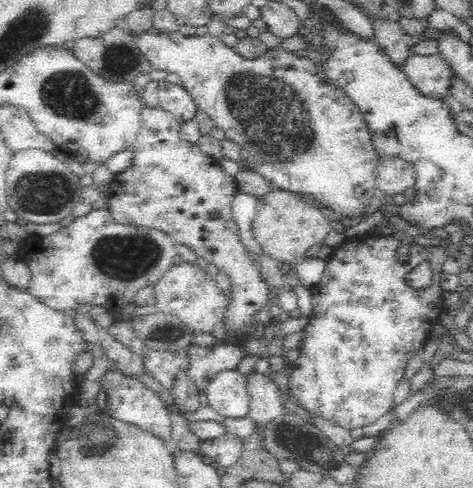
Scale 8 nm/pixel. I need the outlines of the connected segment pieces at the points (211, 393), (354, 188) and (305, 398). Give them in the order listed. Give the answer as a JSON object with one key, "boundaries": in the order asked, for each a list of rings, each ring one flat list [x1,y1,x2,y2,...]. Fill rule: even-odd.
{"boundaries":[[[224,370,210,379,203,390,208,406,225,420,242,420,249,416,250,399,246,390,246,377,238,370]],[[156,31,144,33,142,36,135,37,135,44,137,49,149,60,154,69,166,70,166,72,175,72,180,77,182,82,189,92,189,95,194,99,197,108,204,111,205,114,212,119,214,126,224,131,224,138,230,140,240,147,240,163,243,168,248,168,257,172,264,177,269,183,274,183,276,190,283,190,286,192,300,194,308,198,319,207,330,208,339,217,343,215,351,215,355,220,359,218,361,211,365,205,369,204,374,196,375,189,375,171,379,166,379,162,383,160,377,150,375,149,373,140,371,139,371,132,367,127,364,115,360,107,342,90,342,88,334,87,330,83,330,77,326,75,325,65,322,65,317,60,312,60,308,57,300,57,294,55,289,50,277,46,273,49,267,50,264,54,255,59,247,59,240,56,232,47,228,47,219,37,206,34,203,36,193,35,185,37,179,32,171,35,166,35]],[[360,235,346,238,342,246,326,258,326,269,322,279,309,290,312,311,308,325,303,331,300,357,291,363,289,390,312,416,323,417,336,426,352,429,365,427,386,415,393,404,392,394,398,382,404,378,406,364,410,358,421,352,430,332,438,326,437,321,443,309,441,291,442,267,447,250,438,246,410,246,410,258,406,263,396,257,399,240,390,235],[428,261,432,272,431,284,424,290,411,290,404,284,404,278,412,267]]]}

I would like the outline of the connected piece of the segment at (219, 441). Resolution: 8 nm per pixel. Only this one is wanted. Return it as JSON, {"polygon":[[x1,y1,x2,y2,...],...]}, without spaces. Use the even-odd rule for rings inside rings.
{"polygon":[[235,435,219,436,215,439,201,440,196,452,222,470,240,458,243,446,244,442]]}

